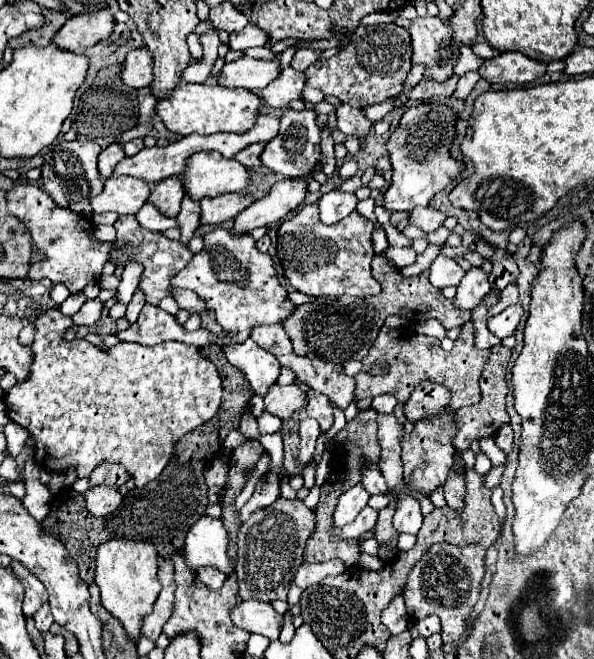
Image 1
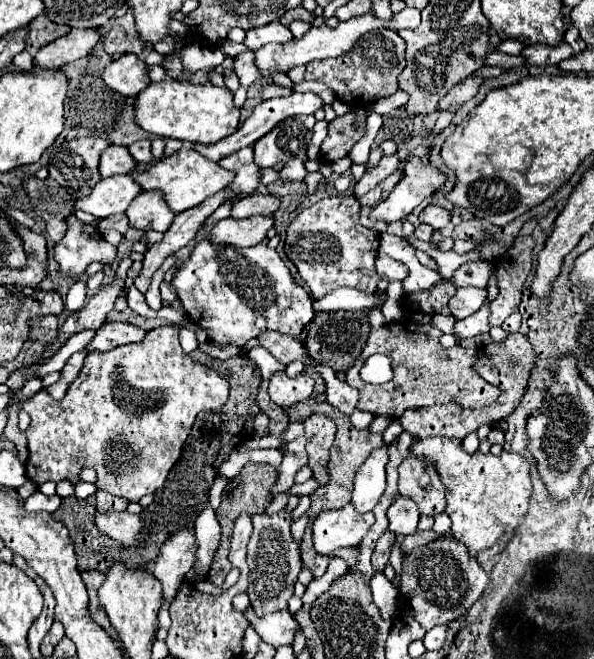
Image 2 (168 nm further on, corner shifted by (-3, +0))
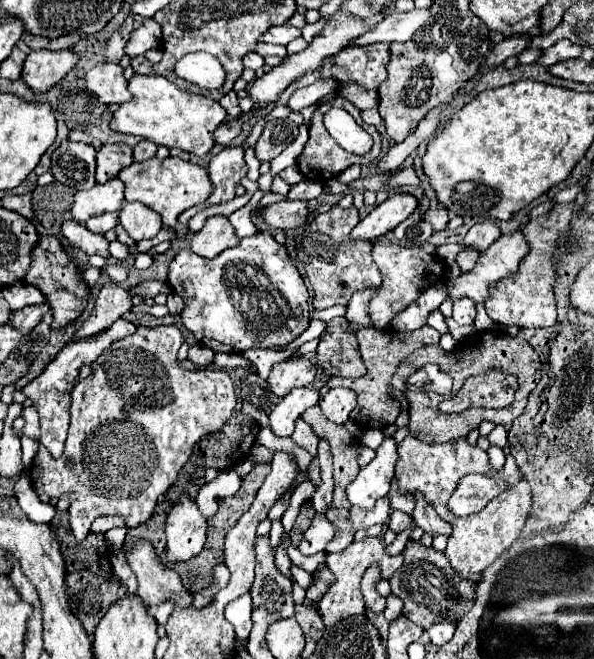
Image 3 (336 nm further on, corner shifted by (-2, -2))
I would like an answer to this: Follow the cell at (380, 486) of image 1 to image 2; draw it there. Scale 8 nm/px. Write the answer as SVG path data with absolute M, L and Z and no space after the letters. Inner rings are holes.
M397 497L387 511L387 517L389 517L389 531L395 535L411 535L417 531L419 511L411 499Z

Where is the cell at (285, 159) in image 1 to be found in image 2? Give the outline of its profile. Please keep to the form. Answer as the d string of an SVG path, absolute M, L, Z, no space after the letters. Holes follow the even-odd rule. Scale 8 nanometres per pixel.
M295 115L291 119L283 119L283 123L277 123L277 127L263 135L263 139L255 141L255 163L259 167L275 167L277 163L287 163L293 157L301 157L309 173L317 171L317 165L313 165L305 155L313 125L313 115Z

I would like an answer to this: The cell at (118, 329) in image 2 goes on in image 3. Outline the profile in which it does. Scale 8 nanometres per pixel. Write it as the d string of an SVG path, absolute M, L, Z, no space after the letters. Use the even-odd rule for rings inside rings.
M118 319L112 327L108 327L104 333L98 333L94 339L80 339L74 343L68 343L64 349L58 351L58 355L44 367L44 371L32 379L22 391L28 395L28 399L34 401L38 413L40 413L40 427L42 427L42 437L40 443L52 453L52 457L60 457L66 441L66 431L68 431L68 421L70 421L70 391L74 387L74 381L78 377L78 371L82 365L92 365L94 359L102 355L114 341L120 341L128 335L132 335L136 327L124 319Z

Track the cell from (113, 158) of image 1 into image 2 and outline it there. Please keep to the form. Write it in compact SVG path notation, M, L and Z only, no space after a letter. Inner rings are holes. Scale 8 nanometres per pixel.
M111 145L101 153L101 163L99 163L99 173L101 177L111 177L111 175L121 175L121 173L131 173L135 167L135 159L127 151L127 147Z

